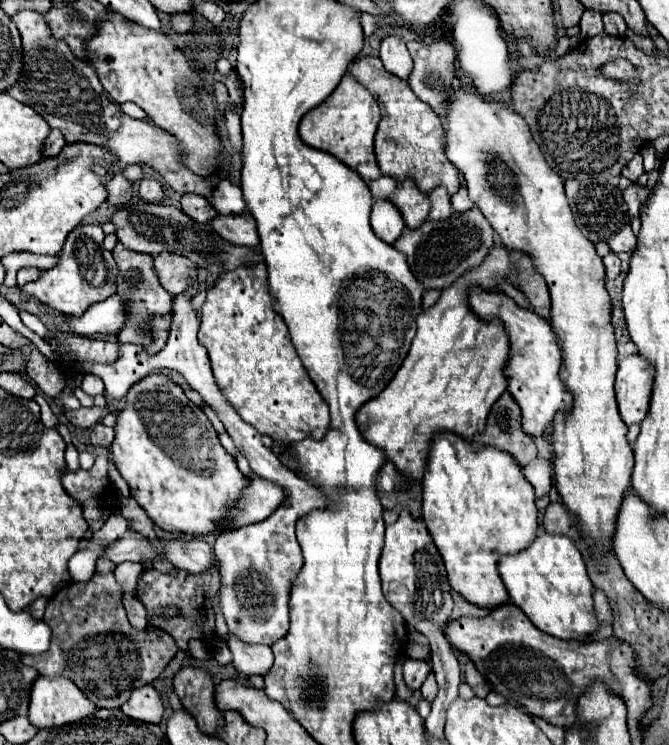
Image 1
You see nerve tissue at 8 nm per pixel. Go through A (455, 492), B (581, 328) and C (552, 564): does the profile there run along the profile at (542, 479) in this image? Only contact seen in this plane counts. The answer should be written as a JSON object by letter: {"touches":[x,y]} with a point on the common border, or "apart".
{"A":{"touches":[528,482]},"B":{"touches":[552,475]},"C":"apart"}

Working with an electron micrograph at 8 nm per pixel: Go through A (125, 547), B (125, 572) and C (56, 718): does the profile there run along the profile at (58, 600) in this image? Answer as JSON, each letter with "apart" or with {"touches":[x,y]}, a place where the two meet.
{"A":{"touches":[110,560]},"B":{"touches":[117,580]},"C":{"touches":[75,685]}}

